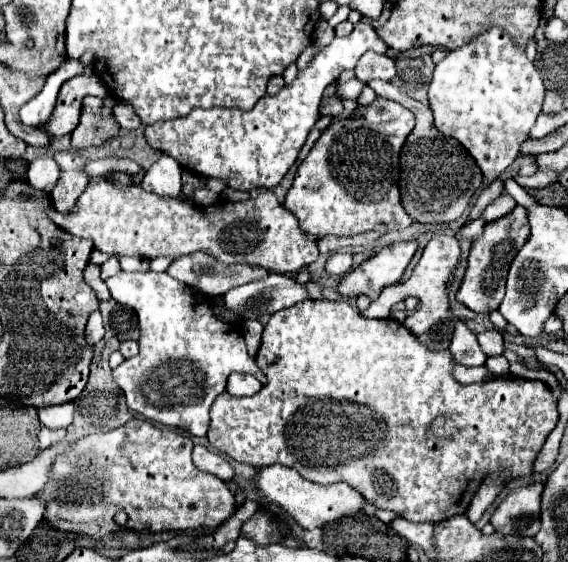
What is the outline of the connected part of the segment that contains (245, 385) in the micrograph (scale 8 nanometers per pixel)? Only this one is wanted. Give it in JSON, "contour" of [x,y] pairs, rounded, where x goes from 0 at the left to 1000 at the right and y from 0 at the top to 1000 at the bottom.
{"contour":[[[405,665],[398,694],[408,705],[444,705],[458,690],[461,690],[461,683],[447,665]]]}

